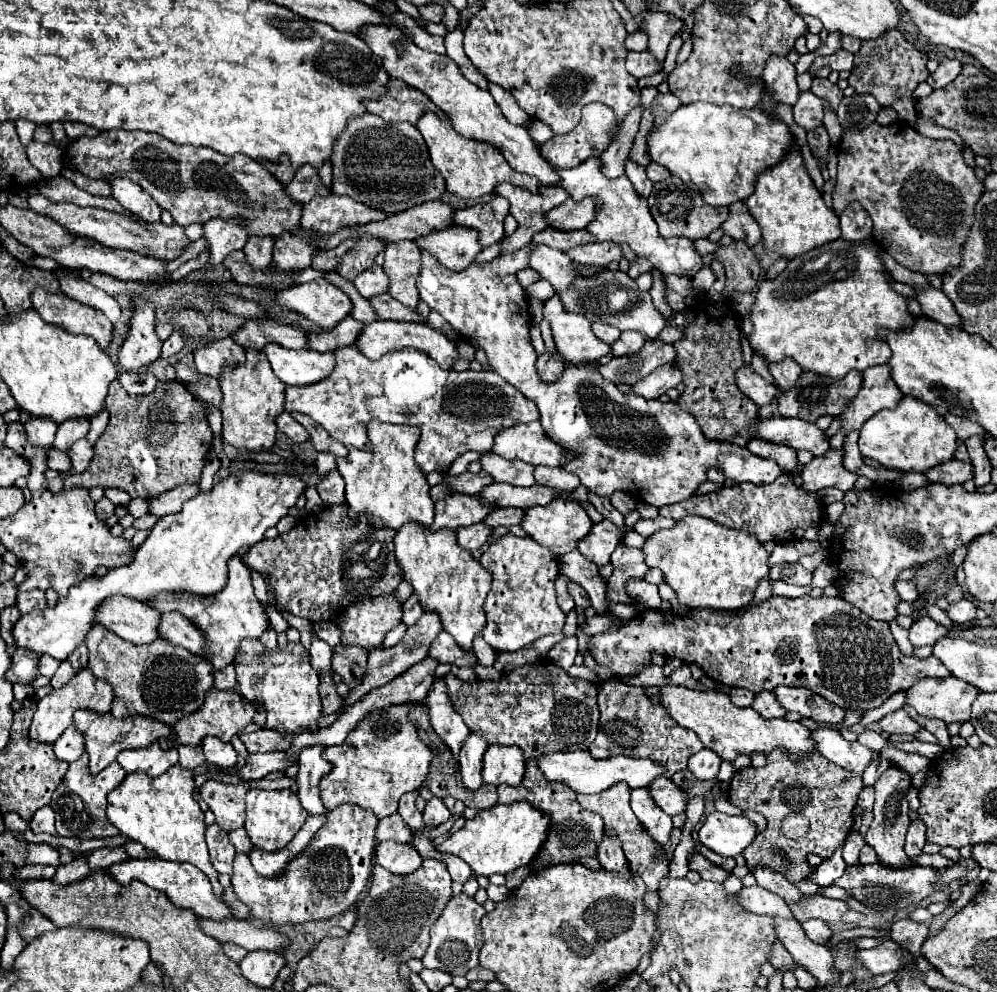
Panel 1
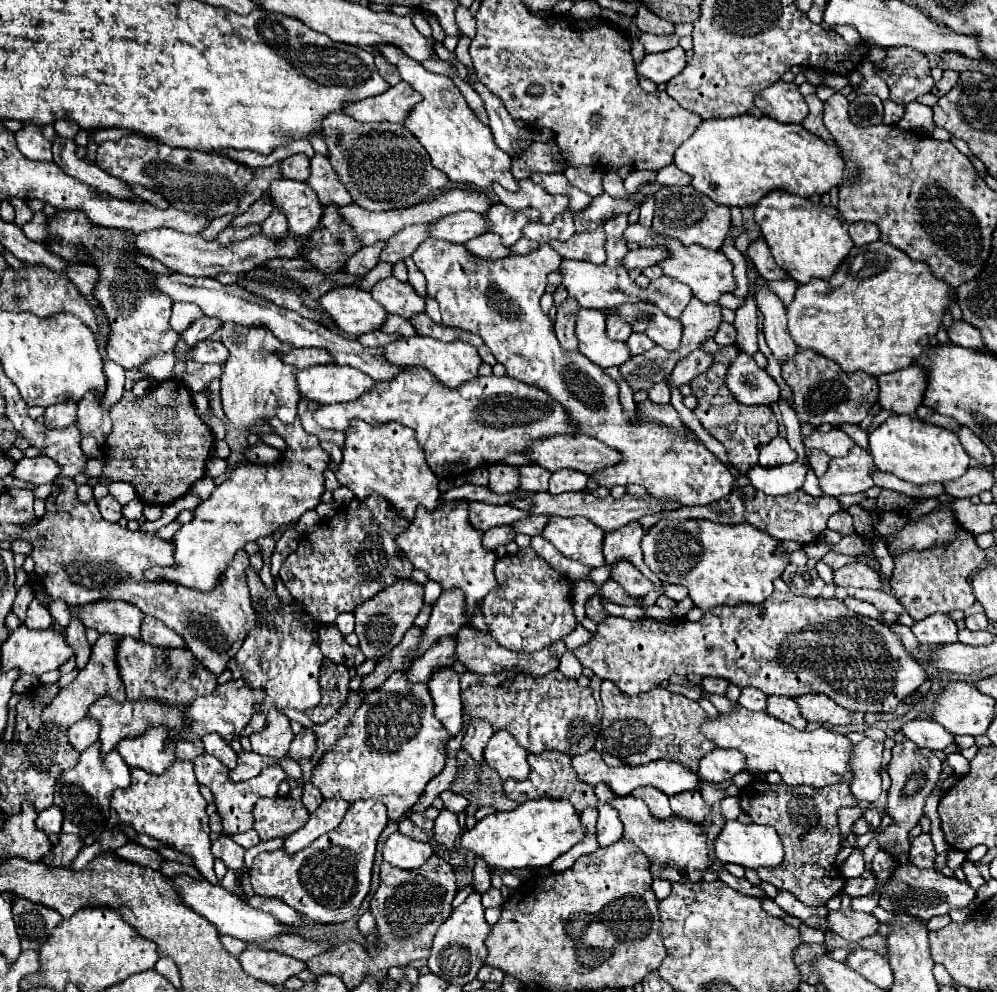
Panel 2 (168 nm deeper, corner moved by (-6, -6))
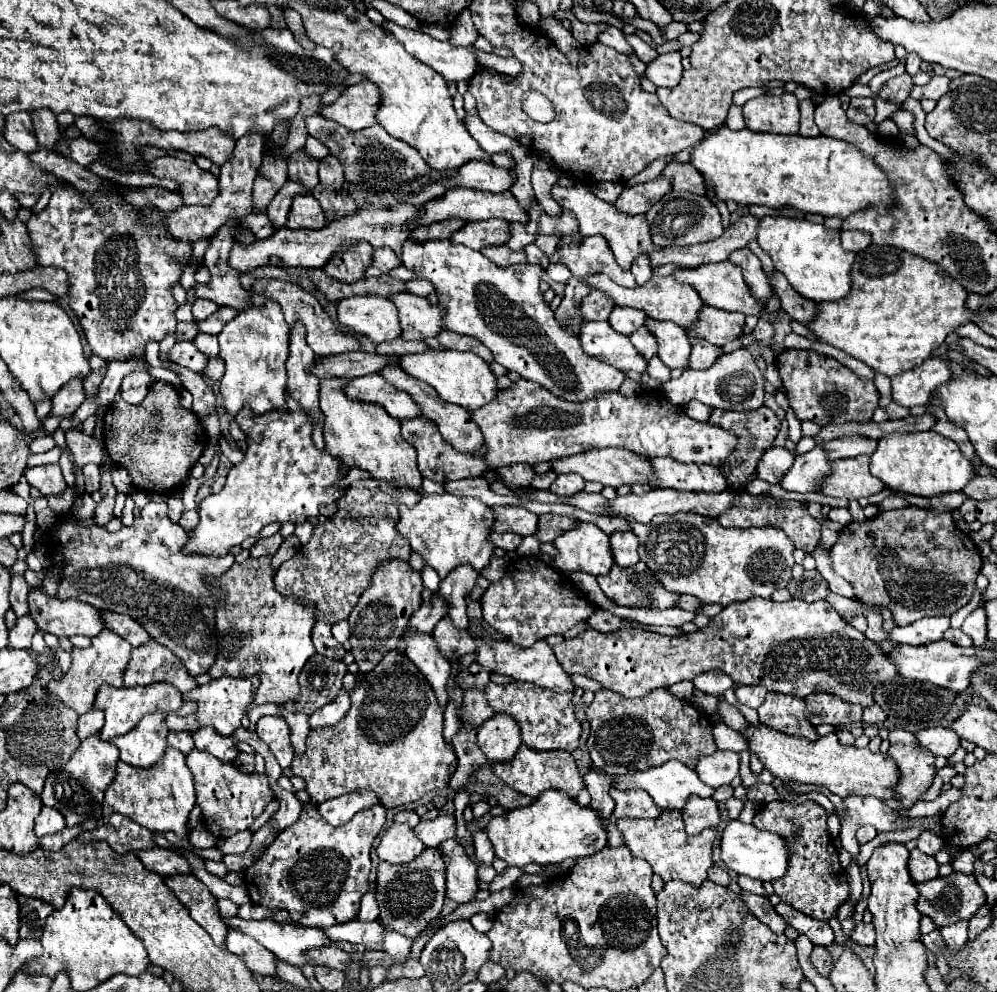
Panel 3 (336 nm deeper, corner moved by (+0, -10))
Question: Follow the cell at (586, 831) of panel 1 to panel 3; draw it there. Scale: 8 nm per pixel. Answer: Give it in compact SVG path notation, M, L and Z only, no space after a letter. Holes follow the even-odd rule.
M520 745L516 757L512 761L500 761L500 763L492 763L494 773L506 781L512 789L522 791L528 797L538 797L542 791L546 789L564 789L570 797L576 797L578 791L584 787L584 781L576 769L574 757L568 751L550 751L550 753L542 753L542 751L534 751L526 745Z

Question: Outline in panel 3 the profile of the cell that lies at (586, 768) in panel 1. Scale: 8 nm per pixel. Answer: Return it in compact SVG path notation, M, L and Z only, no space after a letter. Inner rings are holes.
M668 761L668 763L664 763L660 767L654 767L654 769L648 769L648 771L638 771L638 773L632 773L632 775L612 777L612 785L618 787L618 789L644 789L654 799L654 803L660 805L660 809L684 809L686 801L692 795L712 797L714 791L716 791L714 787L700 781L700 777L694 769L688 769L680 761Z

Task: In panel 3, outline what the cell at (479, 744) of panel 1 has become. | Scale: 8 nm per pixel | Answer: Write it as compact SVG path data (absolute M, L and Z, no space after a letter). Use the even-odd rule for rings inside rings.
M480 687L464 691L464 721L470 721L472 727L482 725L488 717L494 715L494 709L486 703L486 693Z

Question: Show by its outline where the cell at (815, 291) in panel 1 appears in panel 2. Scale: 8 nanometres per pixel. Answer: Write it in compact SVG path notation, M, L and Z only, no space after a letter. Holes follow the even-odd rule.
M884 241L854 247L838 267L830 279L810 279L806 285L798 285L792 303L786 307L788 333L794 343L800 349L812 349L836 361L846 373L864 371L878 377L912 365L928 347L930 337L936 335L954 289L932 277L928 265L912 261L906 253Z

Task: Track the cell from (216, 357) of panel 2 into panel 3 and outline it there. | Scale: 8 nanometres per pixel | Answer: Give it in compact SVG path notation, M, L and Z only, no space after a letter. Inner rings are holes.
M178 341L178 343L166 353L166 357L168 357L172 363L182 365L182 367L186 367L186 369L192 369L192 371L196 371L196 373L204 371L204 367L206 367L206 363L208 363L208 357L202 355L202 353L196 349L194 341Z

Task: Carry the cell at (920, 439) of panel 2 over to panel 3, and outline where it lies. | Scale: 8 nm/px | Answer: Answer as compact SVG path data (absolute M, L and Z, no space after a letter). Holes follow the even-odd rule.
M890 433L878 441L876 453L870 457L870 473L886 483L888 489L918 497L936 497L962 491L976 475L974 465L962 455L952 439L938 433Z

